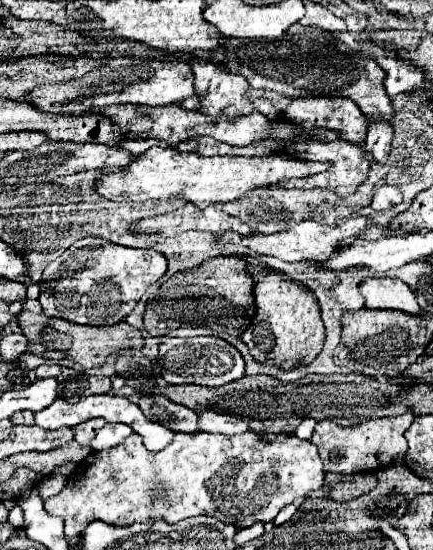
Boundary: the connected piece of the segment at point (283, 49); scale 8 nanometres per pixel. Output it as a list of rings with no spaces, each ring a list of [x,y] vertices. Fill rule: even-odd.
[[[310,26],[302,34],[290,30],[278,40],[230,38],[224,64],[228,72],[244,76],[252,88],[274,90],[290,98],[344,96],[352,98],[370,120],[382,118],[384,122],[390,122],[394,118],[392,102],[384,90],[386,74],[376,60],[358,54],[318,26]]]

